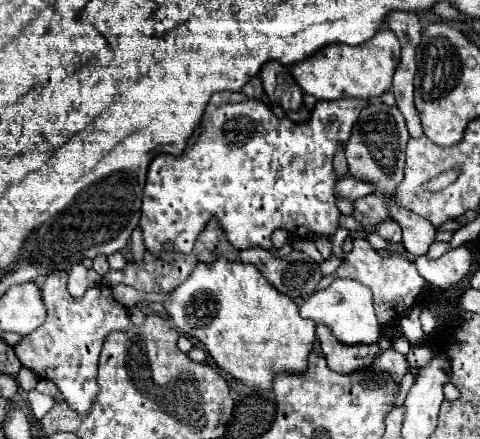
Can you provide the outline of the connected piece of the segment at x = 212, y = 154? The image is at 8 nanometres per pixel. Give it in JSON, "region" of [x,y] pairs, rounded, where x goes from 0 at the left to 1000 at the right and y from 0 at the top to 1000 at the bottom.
{"region":[[[485,207],[448,212],[427,248],[423,276],[410,289],[410,308],[398,312],[381,353],[356,358],[340,349],[310,376],[290,503],[306,572],[327,581],[340,572],[340,554],[356,549],[369,572],[394,576],[410,535],[440,494],[456,499],[477,554],[490,567],[552,563],[565,572],[565,531],[581,517],[619,540],[694,535],[706,517],[702,499],[710,490],[694,453],[694,421],[702,412],[694,385],[698,330],[727,317],[731,289],[765,235],[769,230],[760,226],[660,230],[648,271],[640,280],[615,280],[606,271],[573,267],[560,239],[544,226],[519,226],[506,212]]]}

